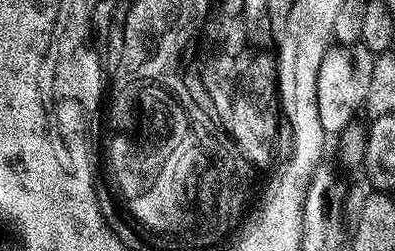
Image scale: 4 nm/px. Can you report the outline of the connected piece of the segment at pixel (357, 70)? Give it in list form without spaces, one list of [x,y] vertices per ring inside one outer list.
[[[362,42],[335,44],[324,51],[317,70],[317,115],[324,133],[340,134],[356,121],[355,114],[367,103],[375,57],[376,53],[369,51]]]

